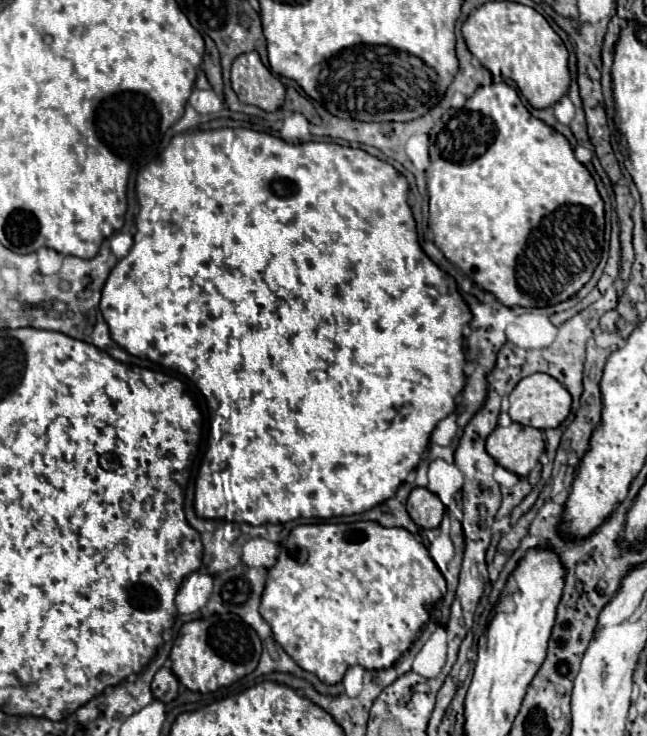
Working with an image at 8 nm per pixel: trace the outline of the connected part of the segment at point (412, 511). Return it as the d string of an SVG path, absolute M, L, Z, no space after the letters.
M415 487L407 499L407 511L417 525L425 529L435 529L441 523L445 505L429 489Z

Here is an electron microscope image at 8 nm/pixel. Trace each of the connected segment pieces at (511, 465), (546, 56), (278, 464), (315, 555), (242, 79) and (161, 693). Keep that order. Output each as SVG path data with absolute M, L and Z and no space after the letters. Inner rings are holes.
M511 423L509 427L497 427L491 433L485 449L501 467L513 471L521 479L527 479L539 463L545 443L539 429Z
M511 1L485 3L467 17L461 33L469 51L485 69L489 69L493 80L500 82L500 76L503 76L515 81L533 109L551 107L567 93L571 81L567 69L567 49L547 19L533 7Z
M217 129L217 131L192 131L189 133L179 133L171 139L171 143L167 145L167 149L161 153L159 161L149 163L145 169L139 171L137 175L137 199L139 199L139 213L135 217L135 237L131 233L121 233L117 231L111 237L111 251L115 257L123 257L121 261L117 261L117 265L113 267L105 287L103 287L103 295L101 295L101 313L103 319L109 325L111 337L117 345L121 345L125 351L129 351L135 357L141 359L151 359L153 363L159 363L161 367L173 369L185 377L189 377L199 391L205 395L207 399L207 407L211 411L211 435L209 435L209 443L203 449L203 459L201 459L201 467L199 471L199 479L195 485L195 511L199 517L203 519L219 519L219 521L235 521L235 523L251 523L251 525L263 525L263 523L287 523L293 519L309 519L309 517L319 517L319 519L329 519L329 517L339 517L339 515L355 515L355 513L363 513L369 511L371 507L383 503L385 499L391 499L397 491L397 487L405 481L405 477L409 475L409 471L413 471L417 467L417 463L421 461L423 451L429 445L429 435L435 429L435 425L447 417L453 407L455 407L455 395L463 389L465 385L465 373L463 373L463 365L465 365L465 353L463 353L463 327L471 321L471 313L469 307L463 303L461 295L457 293L457 283L455 279L449 275L445 275L445 271L441 271L421 249L419 239L417 239L417 229L415 229L415 219L413 213L407 205L407 179L397 173L389 163L379 161L377 157L361 151L361 149L353 149L353 147L341 147L335 143L287 143L279 137L267 135L267 133L259 133L259 131L251 131L251 129Z
M373 521L297 525L281 543L277 563L267 573L261 615L271 625L275 641L323 683L339 683L351 665L387 669L409 649L419 629L429 621L433 603L445 595L445 579L427 547L401 527L381 527Z
M257 51L239 55L231 65L231 87L241 103L277 111L285 101L285 85L261 63Z
M161 667L155 677L153 677L153 683L151 683L151 691L153 691L153 697L163 701L163 703L169 703L171 699L177 697L177 691L179 691L179 679L173 675L173 671L169 667Z

